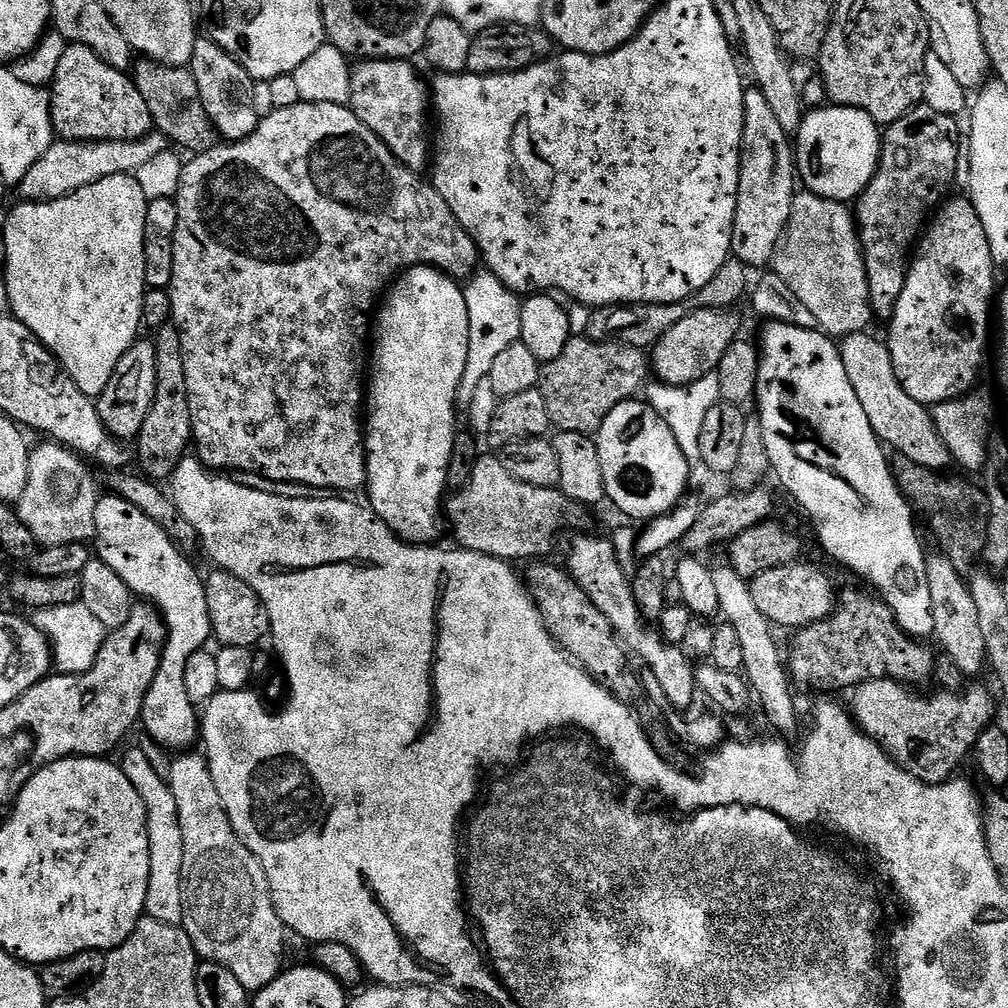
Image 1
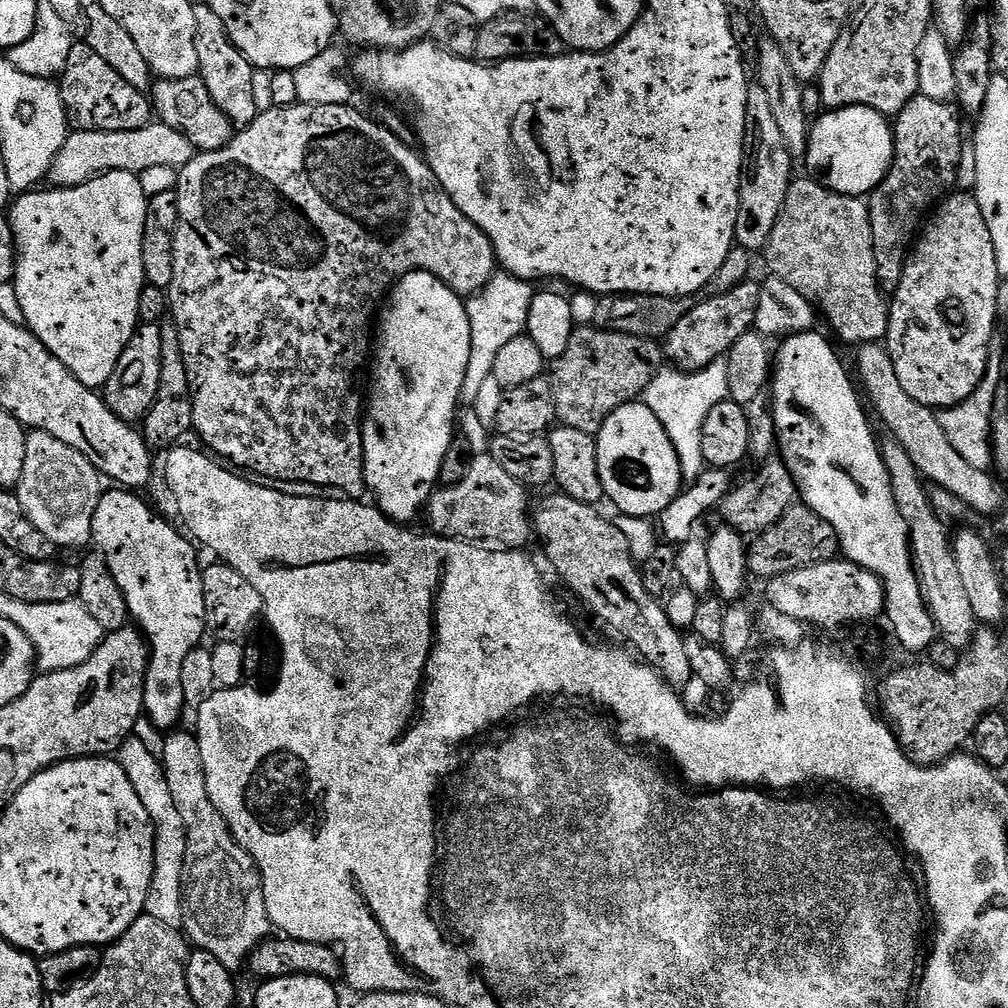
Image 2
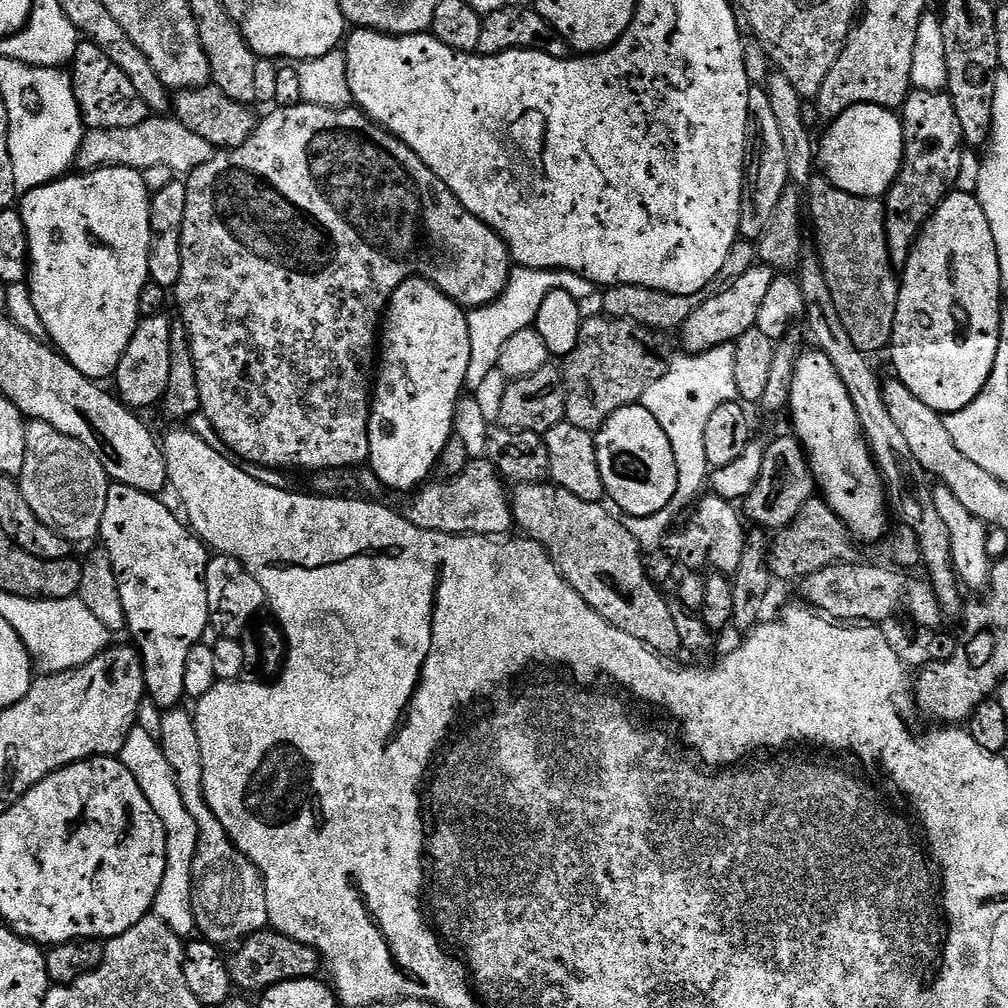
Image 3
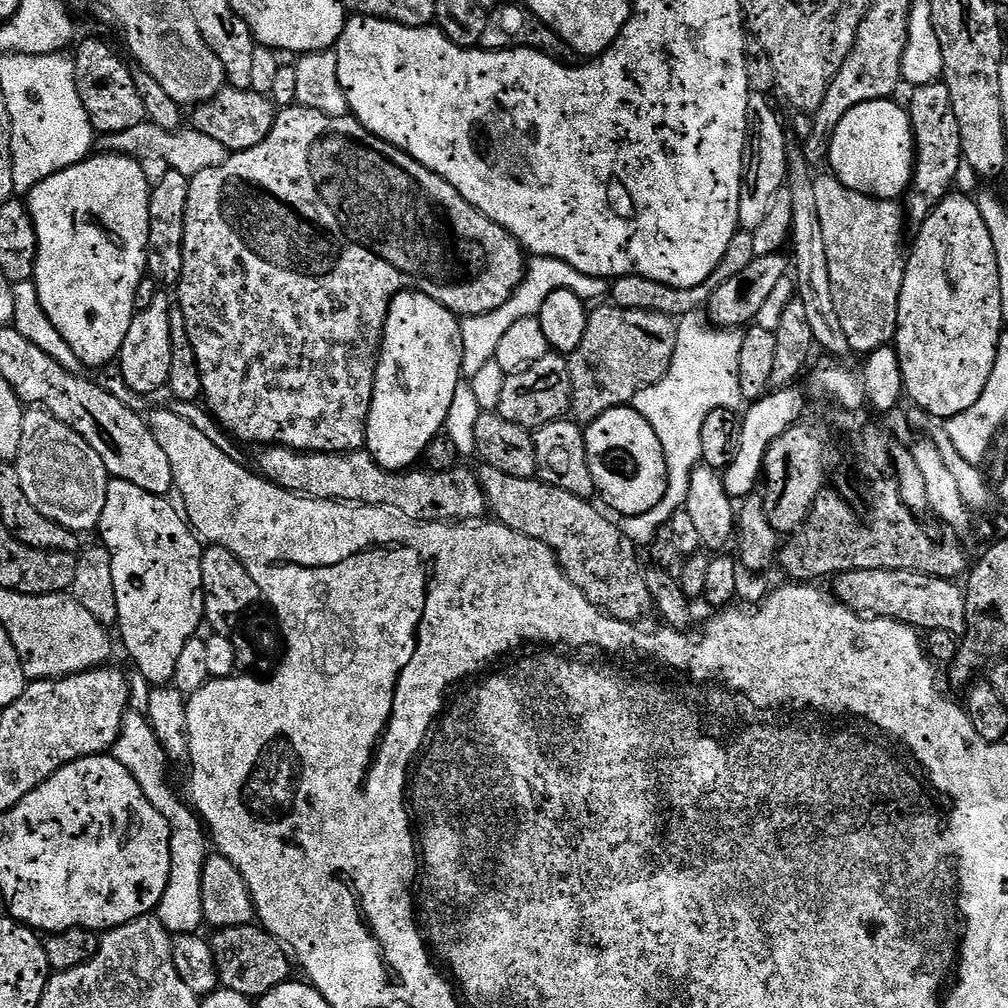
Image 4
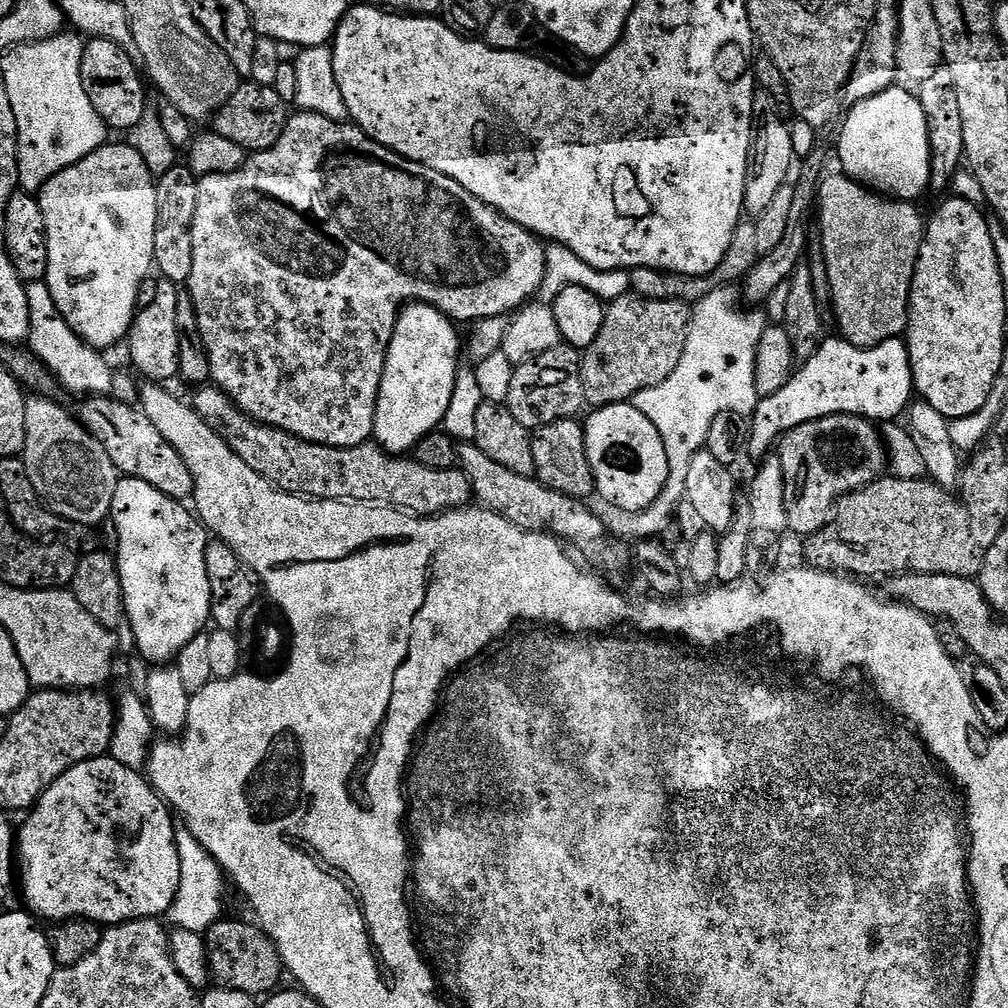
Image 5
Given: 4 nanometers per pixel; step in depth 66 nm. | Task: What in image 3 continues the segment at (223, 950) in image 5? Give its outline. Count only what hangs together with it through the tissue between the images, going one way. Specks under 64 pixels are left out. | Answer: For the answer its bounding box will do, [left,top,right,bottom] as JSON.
[226,930,322,994]

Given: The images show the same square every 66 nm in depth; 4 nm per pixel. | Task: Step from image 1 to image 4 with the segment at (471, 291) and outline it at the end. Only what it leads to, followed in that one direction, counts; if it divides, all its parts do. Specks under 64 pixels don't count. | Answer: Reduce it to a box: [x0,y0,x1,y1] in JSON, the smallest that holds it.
[460,256,610,378]

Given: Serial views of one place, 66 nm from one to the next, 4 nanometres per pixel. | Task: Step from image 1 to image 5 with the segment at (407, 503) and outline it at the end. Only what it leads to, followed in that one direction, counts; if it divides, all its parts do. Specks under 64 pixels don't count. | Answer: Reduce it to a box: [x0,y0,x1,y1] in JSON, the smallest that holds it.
[372,302,462,454]

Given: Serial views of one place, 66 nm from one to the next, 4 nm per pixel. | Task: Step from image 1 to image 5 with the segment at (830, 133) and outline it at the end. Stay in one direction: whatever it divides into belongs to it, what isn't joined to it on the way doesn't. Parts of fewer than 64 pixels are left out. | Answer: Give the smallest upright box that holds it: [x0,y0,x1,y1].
[840,86,932,201]

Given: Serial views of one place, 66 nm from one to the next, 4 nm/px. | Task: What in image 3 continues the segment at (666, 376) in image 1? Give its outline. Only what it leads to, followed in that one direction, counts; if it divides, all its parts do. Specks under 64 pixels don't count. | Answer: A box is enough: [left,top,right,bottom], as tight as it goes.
[678,264,776,354]

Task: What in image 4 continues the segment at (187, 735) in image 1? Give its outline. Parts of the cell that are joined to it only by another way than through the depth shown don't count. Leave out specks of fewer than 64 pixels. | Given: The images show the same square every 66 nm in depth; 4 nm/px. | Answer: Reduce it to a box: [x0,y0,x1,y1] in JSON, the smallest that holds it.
[98,478,205,686]

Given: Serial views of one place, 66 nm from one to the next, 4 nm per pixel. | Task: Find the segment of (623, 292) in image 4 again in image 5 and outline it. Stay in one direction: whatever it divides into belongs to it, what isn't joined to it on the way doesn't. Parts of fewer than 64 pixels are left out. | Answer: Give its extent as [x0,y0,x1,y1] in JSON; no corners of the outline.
[628,222,762,302]

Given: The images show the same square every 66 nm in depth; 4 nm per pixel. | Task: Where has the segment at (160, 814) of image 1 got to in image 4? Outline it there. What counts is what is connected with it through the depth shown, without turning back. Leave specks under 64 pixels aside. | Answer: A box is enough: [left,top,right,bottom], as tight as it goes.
[110,710,210,936]

